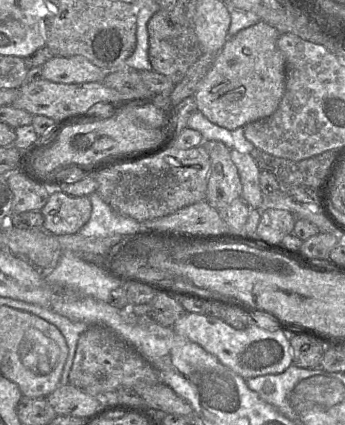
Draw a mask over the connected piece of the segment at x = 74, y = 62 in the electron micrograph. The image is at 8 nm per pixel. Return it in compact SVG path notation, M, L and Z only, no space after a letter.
M53 56L42 66L42 77L55 83L102 82L108 74L84 56Z

